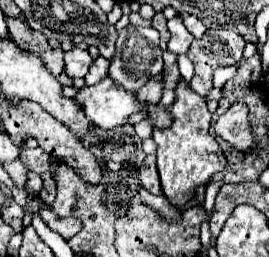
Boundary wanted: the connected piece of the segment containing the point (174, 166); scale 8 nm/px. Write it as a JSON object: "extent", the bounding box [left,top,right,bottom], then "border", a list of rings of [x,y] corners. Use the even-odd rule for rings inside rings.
{"extent":[152,81,226,209],"border":[[[180,81],[176,87],[176,101],[170,107],[170,113],[174,117],[172,127],[162,131],[154,129],[152,139],[158,145],[156,157],[162,193],[170,205],[180,209],[194,199],[196,187],[206,185],[216,173],[220,173],[226,167],[226,157],[222,155],[222,149],[216,143],[216,139],[208,133],[212,115],[206,109],[206,101],[200,95],[196,95],[190,87],[186,87],[184,81]]]}

